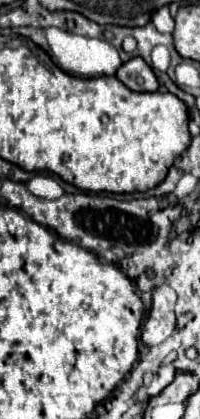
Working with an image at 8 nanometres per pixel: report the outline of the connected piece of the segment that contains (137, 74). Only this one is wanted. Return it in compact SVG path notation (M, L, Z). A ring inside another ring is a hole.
M130 58L126 64L122 64L116 72L116 76L122 80L124 86L128 86L134 92L156 92L158 80L152 72L152 68L142 58Z

